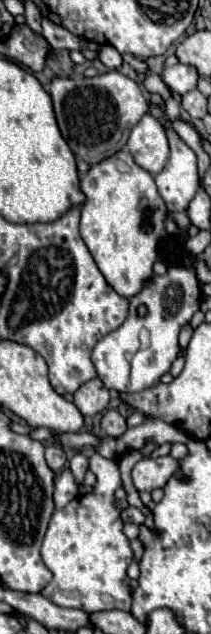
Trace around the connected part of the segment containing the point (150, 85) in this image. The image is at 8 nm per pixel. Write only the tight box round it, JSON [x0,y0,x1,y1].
[140,71,172,103]

